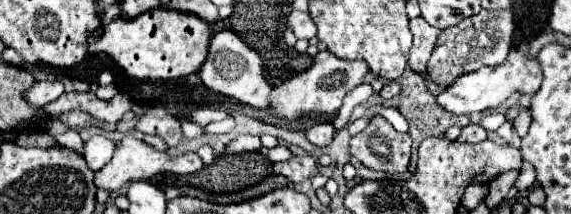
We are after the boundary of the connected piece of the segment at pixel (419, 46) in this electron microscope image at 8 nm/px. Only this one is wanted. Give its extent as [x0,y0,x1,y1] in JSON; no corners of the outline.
[408,18,440,74]

